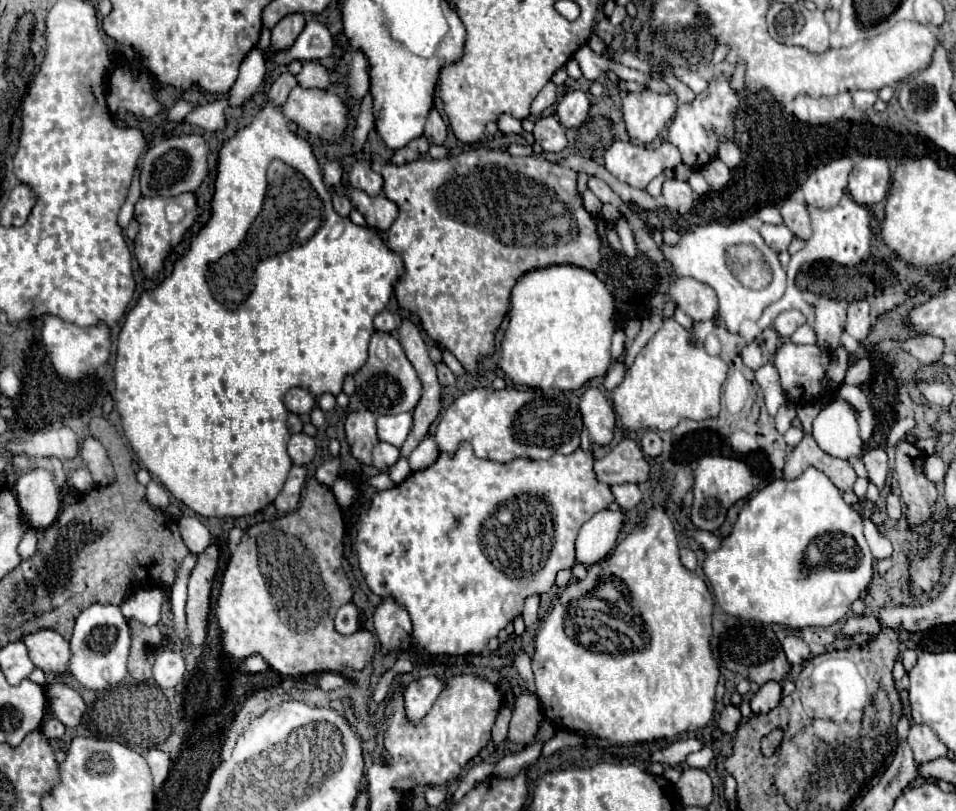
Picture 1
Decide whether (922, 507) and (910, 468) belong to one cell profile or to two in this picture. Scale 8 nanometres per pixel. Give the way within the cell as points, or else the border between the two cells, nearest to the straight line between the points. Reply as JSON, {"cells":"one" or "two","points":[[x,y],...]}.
{"cells":"one","points":[[913,488]]}

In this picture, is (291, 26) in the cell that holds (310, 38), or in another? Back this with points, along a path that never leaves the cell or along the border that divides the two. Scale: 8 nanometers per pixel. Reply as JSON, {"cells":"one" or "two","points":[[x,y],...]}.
{"cells":"two","points":[[280,52],[289,50],[294,45],[294,42],[296,42],[298,36],[302,33],[302,30],[304,29],[305,21],[307,18]]}

